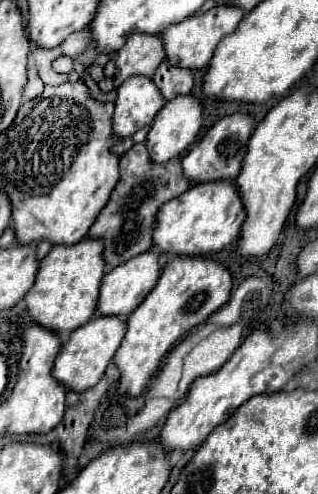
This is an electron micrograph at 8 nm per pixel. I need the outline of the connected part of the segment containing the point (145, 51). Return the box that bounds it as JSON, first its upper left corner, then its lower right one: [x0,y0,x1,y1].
[114,34,164,88]

